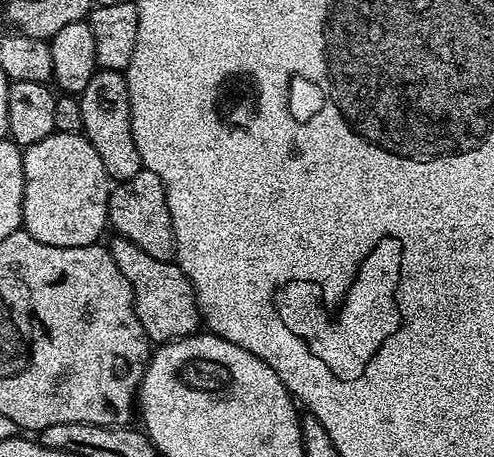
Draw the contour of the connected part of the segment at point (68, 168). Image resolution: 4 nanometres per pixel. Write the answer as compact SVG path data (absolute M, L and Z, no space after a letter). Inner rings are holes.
M55 131L41 142L33 142L23 149L23 223L22 231L27 232L37 242L49 246L89 246L100 239L103 228L108 227L107 211L113 181L105 170L97 150L82 134L65 134Z

